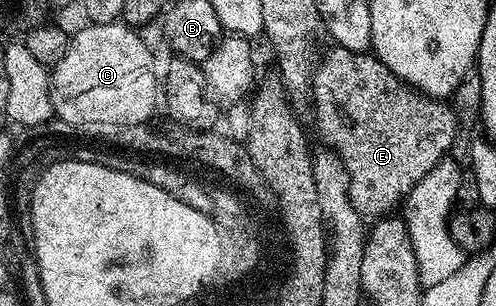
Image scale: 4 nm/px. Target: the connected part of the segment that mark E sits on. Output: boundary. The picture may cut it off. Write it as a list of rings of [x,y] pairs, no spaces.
[[[336,46],[330,49],[320,57],[319,75],[311,92],[317,132],[325,143],[322,145],[336,155],[349,174],[349,197],[355,210],[365,218],[384,218],[432,167],[450,155],[449,147],[457,140],[457,116],[449,102],[418,92],[369,52],[352,52]]]

